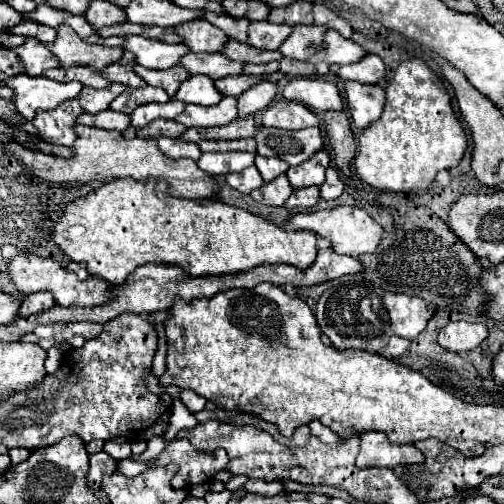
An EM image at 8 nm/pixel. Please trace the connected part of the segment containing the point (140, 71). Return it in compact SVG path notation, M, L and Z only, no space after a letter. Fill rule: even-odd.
M135 65L135 73L147 83L147 85L153 85L153 87L163 87L167 91L169 97L175 95L175 91L179 89L179 85L189 77L189 73L181 67L181 65L175 65L167 71L155 71L155 69L143 69L141 65Z

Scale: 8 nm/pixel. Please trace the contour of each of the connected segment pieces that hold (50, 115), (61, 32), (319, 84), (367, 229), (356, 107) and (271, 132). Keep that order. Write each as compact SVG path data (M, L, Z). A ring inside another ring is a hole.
M71 99L71 101L63 101L63 105L57 105L51 111L37 111L31 123L37 127L39 137L43 141L71 147L75 143L73 125L79 113L83 113L79 101Z
M67 25L57 27L57 37L49 45L49 51L59 59L63 67L71 67L71 65L89 67L91 65L91 69L95 71L101 71L103 67L119 61L119 57L123 55L119 47L103 47L103 45L85 43Z
M303 77L291 79L283 89L283 97L289 101L303 103L315 111L329 111L329 109L339 111L343 107L337 87L323 79L303 79Z
M341 205L329 211L315 211L315 213L295 213L287 217L287 223L293 229L311 229L315 233L319 233L321 237L331 241L331 247L341 253L341 255L349 255L349 257L361 257L367 253L375 253L375 249L379 247L381 239L383 239L383 227L379 227L379 223L375 223L363 209L359 207L349 207L349 205Z
M345 81L347 105L357 129L365 129L371 121L381 117L385 105L385 91L379 85L363 85Z
M259 127L259 131L255 133L255 143L257 155L279 157L289 165L299 165L301 161L307 161L315 151L323 147L321 131L317 127L307 127L299 131Z

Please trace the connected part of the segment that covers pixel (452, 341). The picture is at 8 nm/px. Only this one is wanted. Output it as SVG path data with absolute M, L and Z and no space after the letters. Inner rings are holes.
M453 321L445 325L439 331L439 345L443 345L447 351L465 353L473 351L481 345L483 339L487 339L489 329L485 323L473 323L473 321Z

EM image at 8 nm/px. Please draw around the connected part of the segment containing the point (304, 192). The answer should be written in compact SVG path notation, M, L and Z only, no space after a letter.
M303 187L295 189L291 197L285 201L285 207L313 207L319 199L319 187Z

